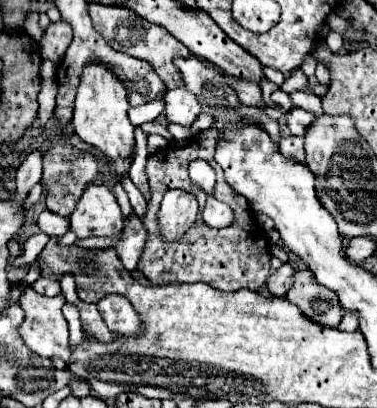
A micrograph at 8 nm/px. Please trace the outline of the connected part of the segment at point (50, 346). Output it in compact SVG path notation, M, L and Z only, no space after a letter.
M26 287L18 299L22 311L24 311L24 321L18 327L24 343L32 349L38 351L44 357L62 357L64 361L68 361L70 355L70 345L68 345L68 323L62 315L62 305L64 305L64 295L56 295L56 297L44 297L40 293L36 293L34 289Z

